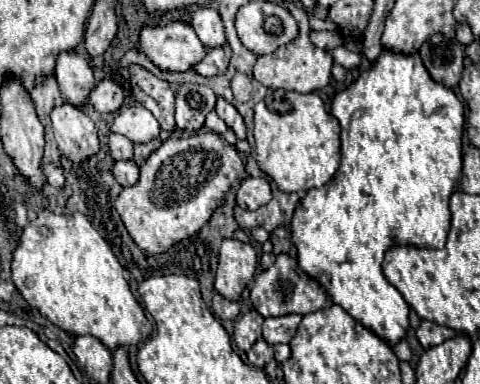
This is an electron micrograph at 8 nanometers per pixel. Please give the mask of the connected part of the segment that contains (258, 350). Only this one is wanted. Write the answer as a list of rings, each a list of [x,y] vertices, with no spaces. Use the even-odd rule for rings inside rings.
[[[259,339],[253,347],[251,347],[251,351],[247,353],[247,359],[249,359],[249,363],[251,365],[255,365],[255,367],[265,367],[271,359],[273,359],[273,347],[269,345],[269,343],[265,343],[263,339]]]

